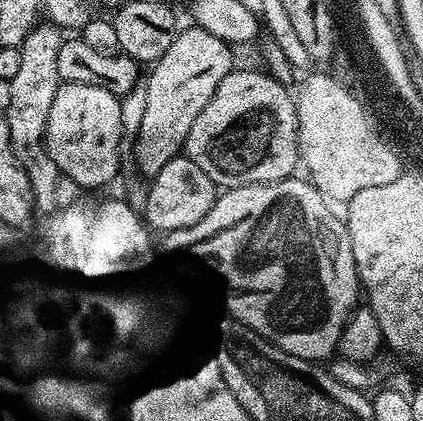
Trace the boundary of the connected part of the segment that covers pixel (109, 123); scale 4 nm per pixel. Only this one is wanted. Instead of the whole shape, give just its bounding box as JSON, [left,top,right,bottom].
[47,82,121,186]

